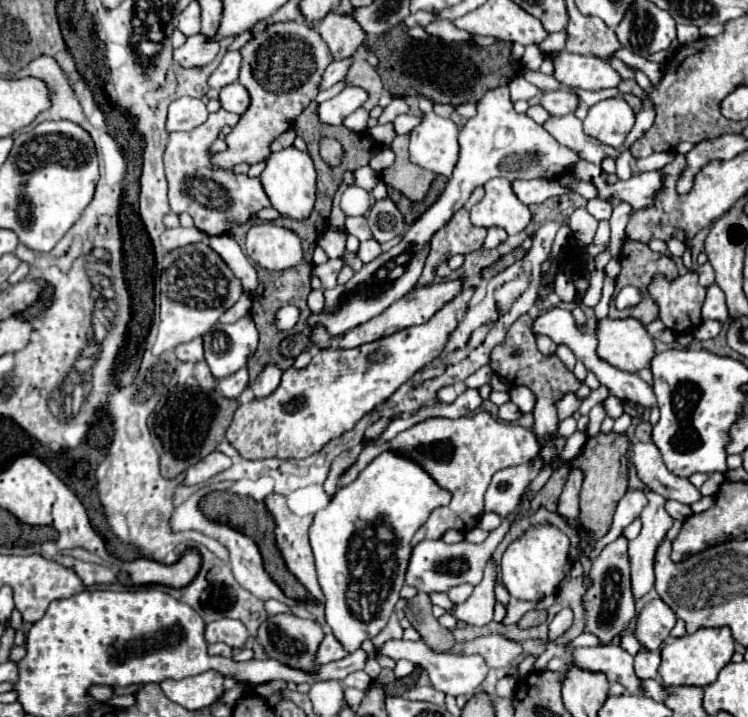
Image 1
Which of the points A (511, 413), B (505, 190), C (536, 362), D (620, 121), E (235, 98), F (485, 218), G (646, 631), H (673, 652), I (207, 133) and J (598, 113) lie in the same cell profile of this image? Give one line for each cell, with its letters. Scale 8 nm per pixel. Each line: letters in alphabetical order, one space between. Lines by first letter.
A
B F
C
D J
E
G
H
I

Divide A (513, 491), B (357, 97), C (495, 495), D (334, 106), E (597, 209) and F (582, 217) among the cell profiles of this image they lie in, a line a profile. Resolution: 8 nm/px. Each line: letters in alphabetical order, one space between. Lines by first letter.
A C
B D
E
F

